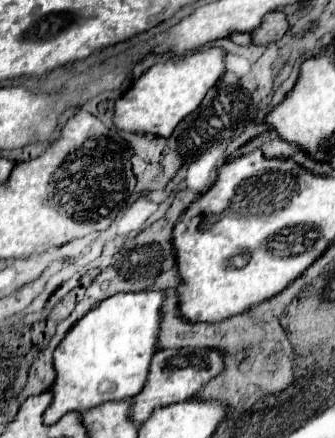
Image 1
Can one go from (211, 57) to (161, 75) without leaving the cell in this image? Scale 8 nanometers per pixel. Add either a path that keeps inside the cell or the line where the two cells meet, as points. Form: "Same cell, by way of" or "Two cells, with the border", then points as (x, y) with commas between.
Same cell, by way of (188, 74)

